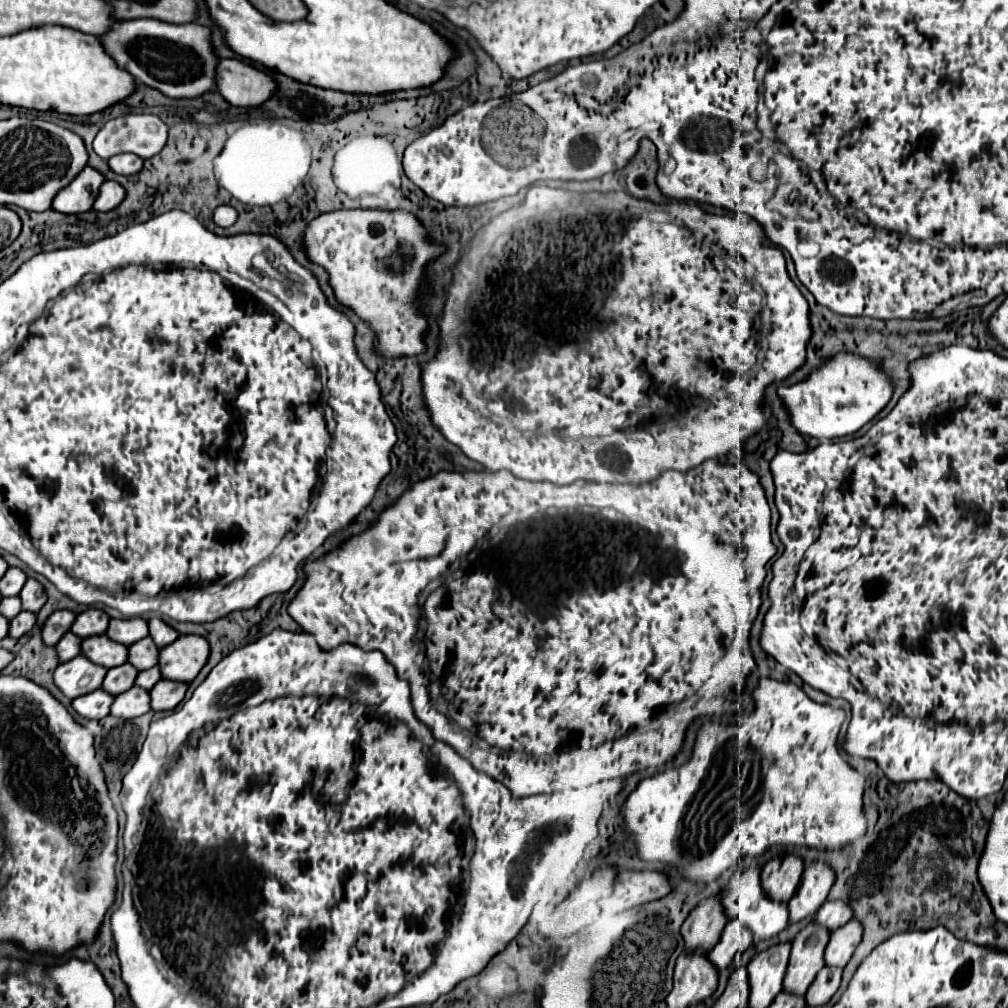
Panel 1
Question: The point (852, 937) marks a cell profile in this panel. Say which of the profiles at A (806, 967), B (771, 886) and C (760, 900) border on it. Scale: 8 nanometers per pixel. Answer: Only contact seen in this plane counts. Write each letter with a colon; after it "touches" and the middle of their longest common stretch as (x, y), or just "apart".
A: touches (825, 948)
B: apart
C: apart

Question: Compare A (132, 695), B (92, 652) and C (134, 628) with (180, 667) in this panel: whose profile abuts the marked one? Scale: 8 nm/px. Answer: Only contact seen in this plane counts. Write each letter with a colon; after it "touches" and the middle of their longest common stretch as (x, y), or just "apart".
A: apart
B: apart
C: apart

